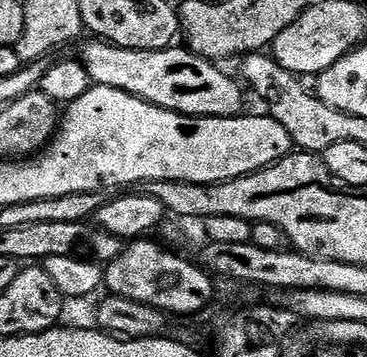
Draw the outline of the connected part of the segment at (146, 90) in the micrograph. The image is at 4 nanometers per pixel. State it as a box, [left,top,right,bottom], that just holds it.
[81,41,244,119]

